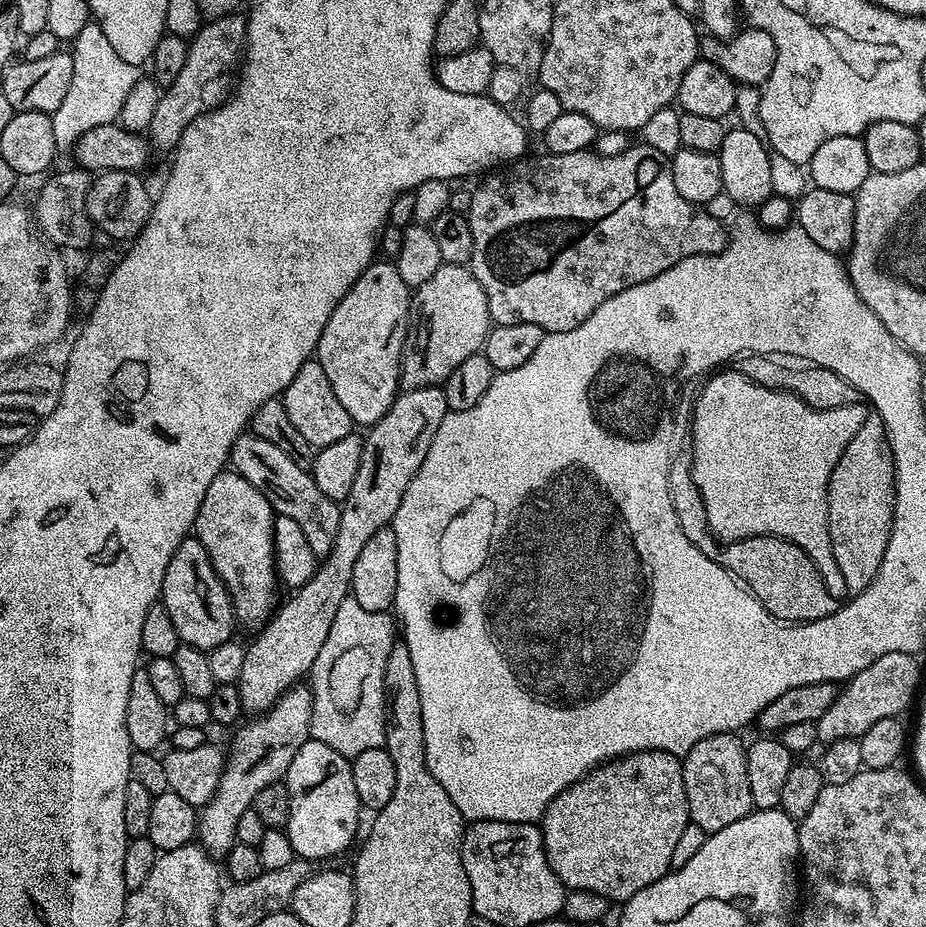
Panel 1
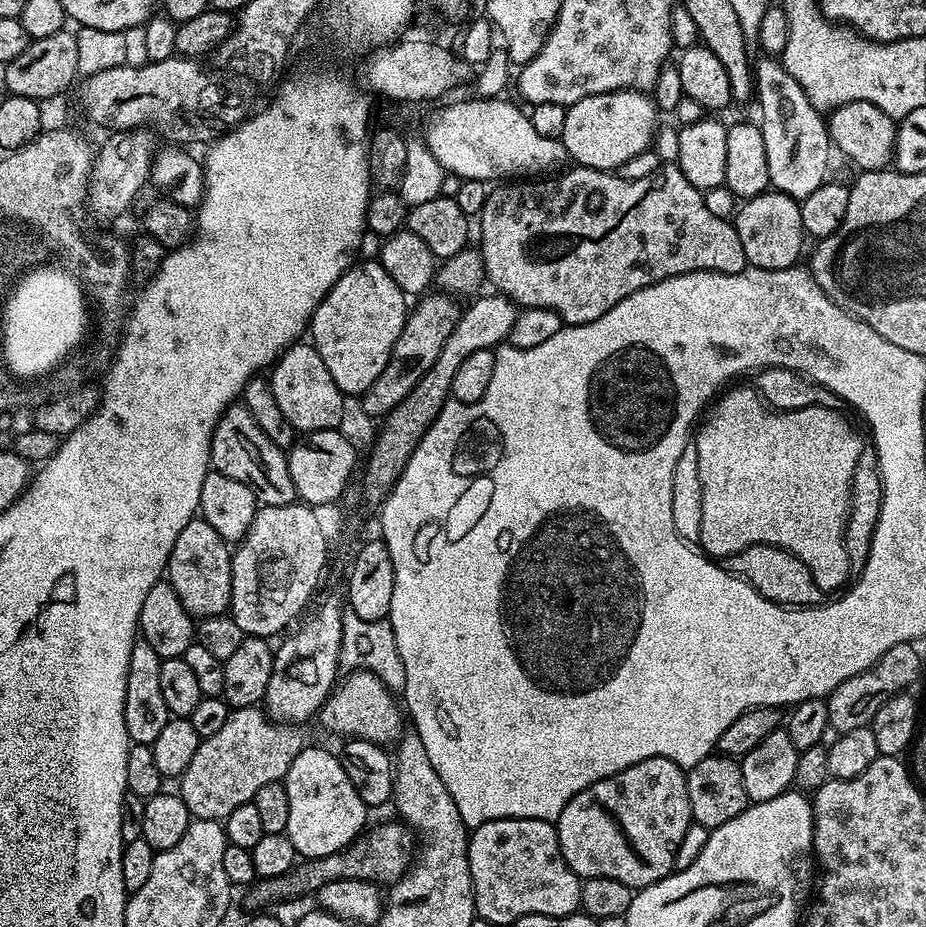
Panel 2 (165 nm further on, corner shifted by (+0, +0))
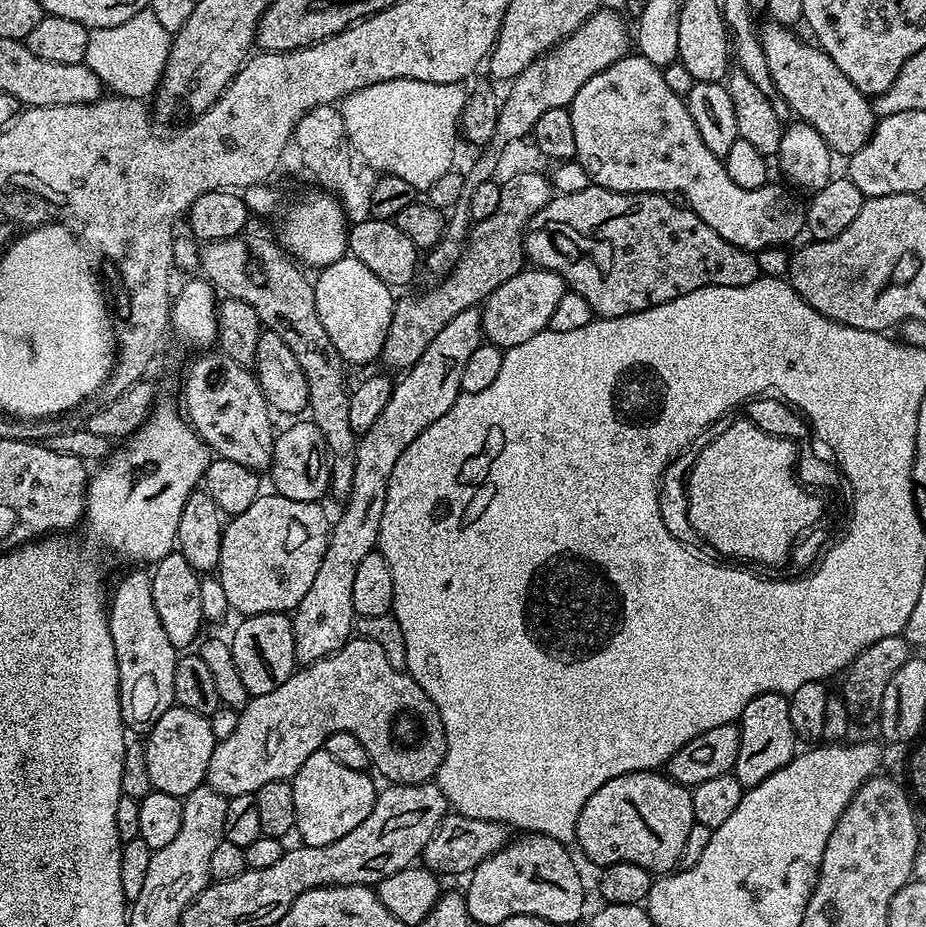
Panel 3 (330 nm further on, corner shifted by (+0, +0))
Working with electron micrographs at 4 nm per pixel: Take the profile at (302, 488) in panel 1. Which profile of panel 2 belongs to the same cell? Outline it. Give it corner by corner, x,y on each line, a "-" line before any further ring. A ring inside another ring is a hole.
237,402
224,411
212,435
212,462
215,471
226,474
226,478
234,478
255,494
261,505
286,506
297,503
294,478
290,478
288,458
285,449
274,446
262,430
258,430
258,422
248,415
243,403

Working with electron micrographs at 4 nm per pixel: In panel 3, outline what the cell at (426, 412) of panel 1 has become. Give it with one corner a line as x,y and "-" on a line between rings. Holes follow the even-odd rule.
528,266
523,272
514,274
514,278
502,282
498,290
490,293
482,305
480,325
484,328
487,343
507,350
534,338
534,334
545,331
558,302
562,302
565,291
566,285
561,276
545,268

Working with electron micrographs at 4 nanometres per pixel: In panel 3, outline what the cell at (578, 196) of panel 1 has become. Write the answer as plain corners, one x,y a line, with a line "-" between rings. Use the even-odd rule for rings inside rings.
589,186
586,190
578,190
578,194
553,195
549,203
542,206
529,219
528,226
524,231
524,254
535,267
545,268
561,276
571,291
582,294
582,298
586,298
586,302
590,302
593,313
597,317
606,320
665,304
674,298
682,298
682,294
690,294
694,290
702,290
706,286
750,286
750,282
759,280
761,277
758,262
753,253
726,242
726,238
722,238
722,234
710,230
710,226
706,226
706,222
702,222
702,218
698,218
698,214
694,214
691,208
681,206
675,199
658,192
615,192
609,188

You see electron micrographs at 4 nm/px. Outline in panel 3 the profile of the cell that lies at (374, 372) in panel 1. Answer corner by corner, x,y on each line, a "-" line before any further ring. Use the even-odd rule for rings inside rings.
345,254
338,262
319,269
317,276
320,277
314,280
314,302
318,306
318,318
322,318
322,327
330,342
334,342
334,350
338,350
349,365
375,361
386,342
386,330
390,330
393,289
351,254

